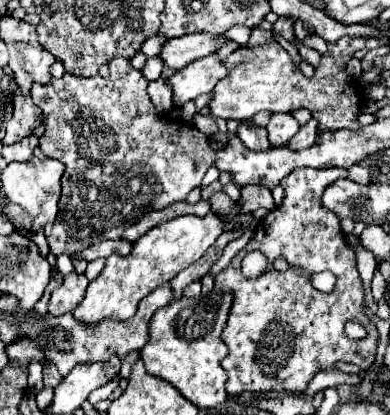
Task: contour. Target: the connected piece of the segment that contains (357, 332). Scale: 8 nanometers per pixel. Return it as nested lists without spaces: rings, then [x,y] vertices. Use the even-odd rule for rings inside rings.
[[[349,321],[345,324],[345,334],[349,339],[357,340],[365,337],[366,331],[357,321]]]

